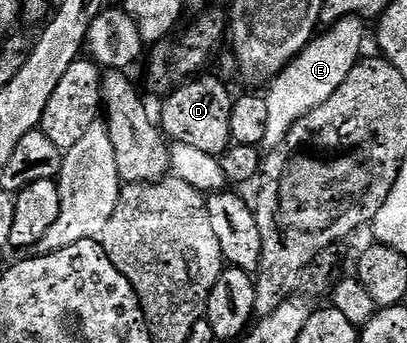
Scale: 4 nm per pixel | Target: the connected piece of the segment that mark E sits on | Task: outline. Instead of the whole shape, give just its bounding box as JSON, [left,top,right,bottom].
[263,16,367,151]

